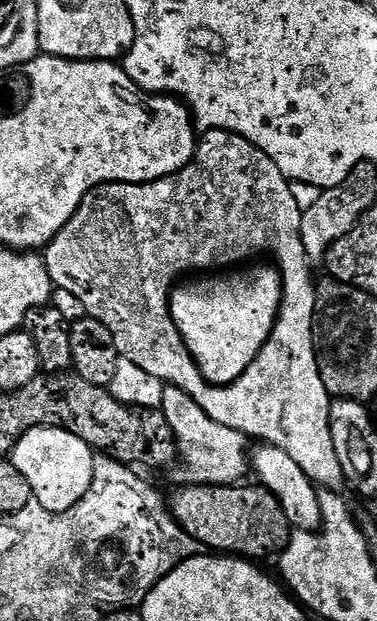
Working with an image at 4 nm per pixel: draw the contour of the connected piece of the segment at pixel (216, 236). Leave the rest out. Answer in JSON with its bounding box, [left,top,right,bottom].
[44,131,344,491]

